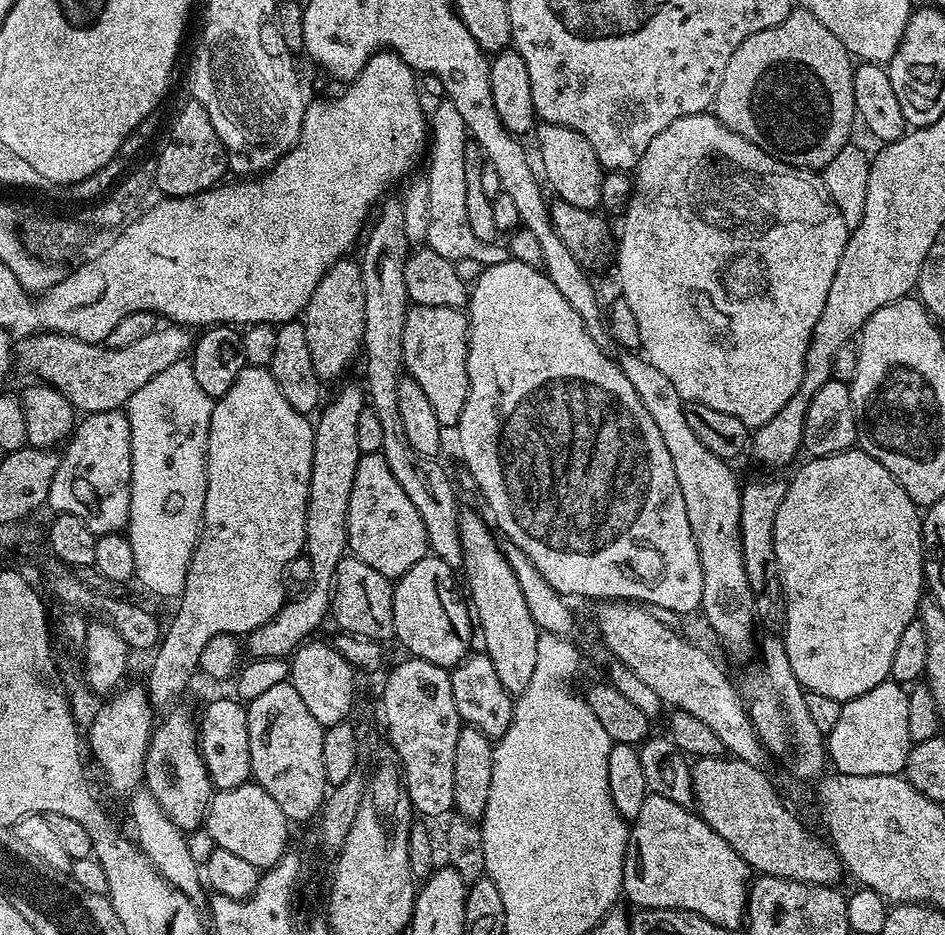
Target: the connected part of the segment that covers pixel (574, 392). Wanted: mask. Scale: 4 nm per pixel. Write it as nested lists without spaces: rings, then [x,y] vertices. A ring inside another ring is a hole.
[[[509,258],[506,262],[487,265],[481,276],[471,285],[470,299],[466,305],[466,315],[470,321],[470,335],[468,338],[468,377],[470,378],[470,386],[468,387],[466,406],[462,410],[462,418],[458,425],[460,452],[464,455],[464,464],[468,467],[473,482],[480,487],[480,492],[484,495],[489,510],[492,511],[493,517],[491,516],[491,519],[494,524],[494,519],[496,519],[497,525],[495,524],[495,527],[497,529],[500,527],[504,531],[505,537],[503,536],[503,539],[505,541],[508,539],[507,543],[511,547],[520,548],[522,554],[526,554],[526,558],[530,558],[530,562],[534,564],[538,574],[542,574],[542,578],[565,598],[573,598],[572,596],[601,596],[601,601],[604,602],[643,602],[656,610],[669,608],[672,612],[697,611],[702,602],[702,562],[698,554],[698,546],[694,542],[694,534],[690,530],[690,518],[686,518],[686,502],[682,502],[682,490],[678,478],[674,474],[674,462],[670,458],[670,450],[666,450],[666,442],[662,442],[662,433],[658,431],[658,422],[654,422],[653,413],[649,410],[647,404],[642,402],[642,398],[638,398],[638,390],[634,390],[630,378],[626,378],[626,374],[622,374],[619,363],[613,357],[607,356],[594,342],[594,338],[590,338],[590,334],[584,328],[584,319],[578,314],[578,310],[574,310],[574,306],[570,306],[570,302],[566,302],[566,298],[562,298],[558,286],[554,286],[554,282],[550,282],[550,278],[545,276],[540,268],[526,266],[526,262],[518,262]]]

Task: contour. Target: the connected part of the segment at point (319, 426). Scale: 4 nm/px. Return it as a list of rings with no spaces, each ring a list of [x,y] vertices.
[[[359,383],[357,384],[346,385],[329,404],[327,401],[319,413],[320,421],[317,419],[314,424],[316,437],[304,535],[304,552],[312,563],[312,585],[305,590],[304,596],[298,597],[297,600],[289,599],[283,604],[278,614],[270,618],[270,622],[247,633],[246,652],[249,657],[257,660],[262,658],[282,660],[291,657],[309,637],[319,633],[316,631],[319,630],[320,623],[324,619],[326,621],[329,619],[334,570],[348,552],[350,490],[354,490],[354,470],[358,470],[358,462],[362,455],[358,450],[358,414],[362,414],[362,410],[366,407],[366,392]]]

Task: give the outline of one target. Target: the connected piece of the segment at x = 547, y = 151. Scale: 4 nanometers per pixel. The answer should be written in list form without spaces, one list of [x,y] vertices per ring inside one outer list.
[[[541,123],[535,129],[534,136],[540,139],[540,164],[544,167],[543,179],[557,192],[559,199],[570,206],[578,206],[589,210],[600,208],[602,198],[602,182],[606,169],[598,162],[598,154],[594,154],[594,146],[578,134],[578,130],[570,130],[561,124]]]

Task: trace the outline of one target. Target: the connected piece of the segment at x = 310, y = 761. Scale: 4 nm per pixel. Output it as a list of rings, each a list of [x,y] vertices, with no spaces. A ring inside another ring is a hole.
[[[290,682],[266,690],[258,698],[247,701],[246,707],[252,780],[260,784],[274,802],[278,802],[288,821],[311,821],[319,813],[330,791],[326,766],[322,766],[325,725],[310,714],[310,709],[303,704],[298,690],[294,690]]]

